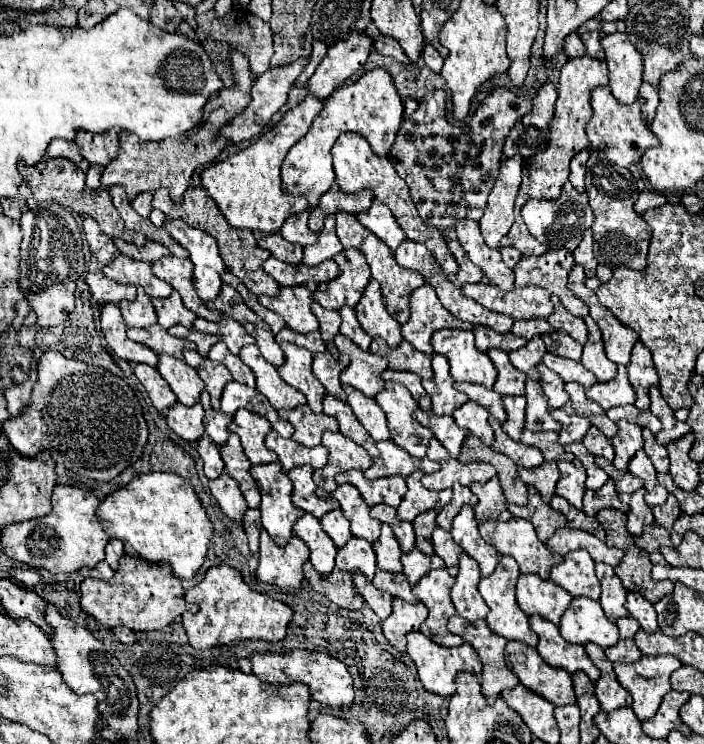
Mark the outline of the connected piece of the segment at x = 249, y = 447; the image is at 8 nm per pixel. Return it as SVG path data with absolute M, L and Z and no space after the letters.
M245 408L237 410L233 416L233 422L229 424L229 432L239 434L241 444L243 444L243 452L253 466L255 464L269 464L269 462L277 460L277 454L267 450L263 444L265 434L269 430L271 430L271 424L263 416L253 414Z

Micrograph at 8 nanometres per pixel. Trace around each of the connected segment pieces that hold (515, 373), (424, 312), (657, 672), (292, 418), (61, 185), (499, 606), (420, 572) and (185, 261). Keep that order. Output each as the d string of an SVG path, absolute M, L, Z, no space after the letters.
M489 350L487 356L493 360L493 364L495 364L497 372L499 372L493 390L503 394L503 396L507 396L507 394L509 396L523 396L525 394L525 378L527 376L511 366L511 362L509 362L505 352Z
M423 284L411 294L411 318L407 324L401 326L401 334L417 350L429 354L431 334L443 328L471 330L473 324L461 322L453 314L449 314L445 306L439 302L435 288L431 284Z
M643 656L639 662L613 666L619 684L633 696L633 712L639 720L647 720L671 690L669 676L681 668L681 662L675 656Z
M307 404L301 408L279 412L279 416L293 424L293 428L295 428L293 440L303 444L303 446L321 444L321 432L323 430L333 430L333 432L339 430L335 418L331 418L327 414L315 414Z
M47 158L35 166L29 164L21 164L19 168L21 176L25 178L25 182L31 186L33 196L37 200L57 200L59 204L63 204L65 208L77 212L77 214L87 214L93 220L97 220L97 224L101 226L101 230L107 236L115 236L115 238L123 238L125 242L131 242L135 246L143 246L145 244L145 236L137 234L137 232L125 232L125 224L121 224L121 216L117 216L117 210L113 208L111 196L107 190L99 188L99 190L89 190L85 186L85 172L71 160L61 160L61 158Z
M501 556L495 572L491 576L483 576L481 582L479 582L479 592L483 596L483 600L487 602L489 606L489 614L487 614L487 624L489 628L507 638L507 640L519 640L519 642L525 642L529 646L535 646L537 644L537 636L535 632L529 628L529 622L527 622L527 616L525 612L521 612L521 608L517 606L515 602L515 582L519 578L519 568L517 568L517 562L511 558L511 556Z
M413 548L411 552L401 556L401 564L403 564L403 574L407 576L409 584L415 586L419 582L421 576L425 576L429 570L433 568L445 568L443 560L439 556L427 556L423 552L419 552L417 548Z
M169 254L169 256L163 256L161 260L155 260L151 264L151 270L157 278L169 282L173 286L173 290L177 290L181 294L185 308L193 310L197 316L207 318L211 322L221 320L221 312L205 308L205 304L197 296L197 292L193 288L193 264L189 258L177 258L177 256Z

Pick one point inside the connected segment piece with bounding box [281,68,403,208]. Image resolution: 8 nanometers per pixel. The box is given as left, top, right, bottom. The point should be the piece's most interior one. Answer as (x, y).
(371, 107)

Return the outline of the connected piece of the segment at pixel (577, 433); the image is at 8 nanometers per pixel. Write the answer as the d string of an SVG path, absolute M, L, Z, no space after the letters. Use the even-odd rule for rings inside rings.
M565 404L563 408L551 410L551 416L561 424L561 430L559 430L559 444L561 446L571 444L571 442L579 442L591 426L589 420L577 416L569 404Z

